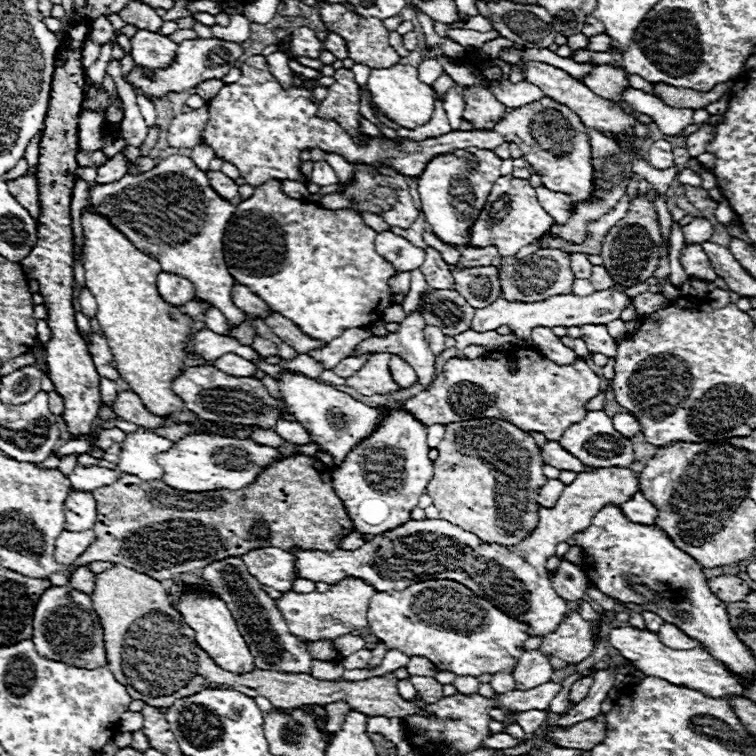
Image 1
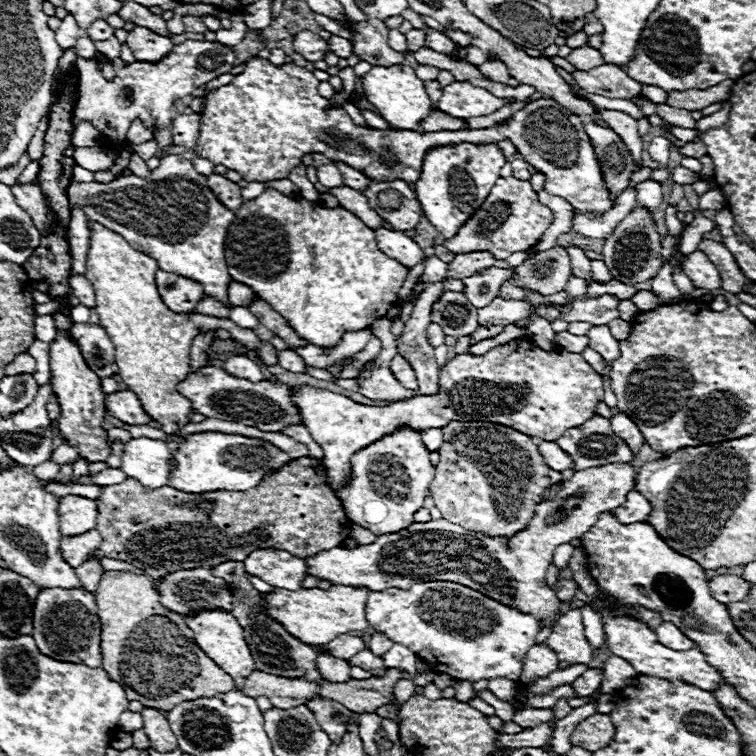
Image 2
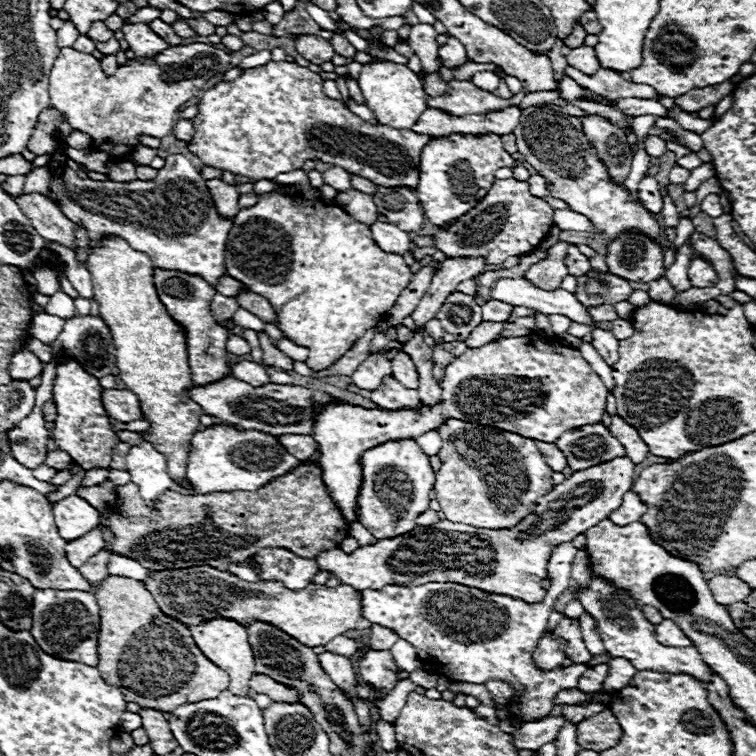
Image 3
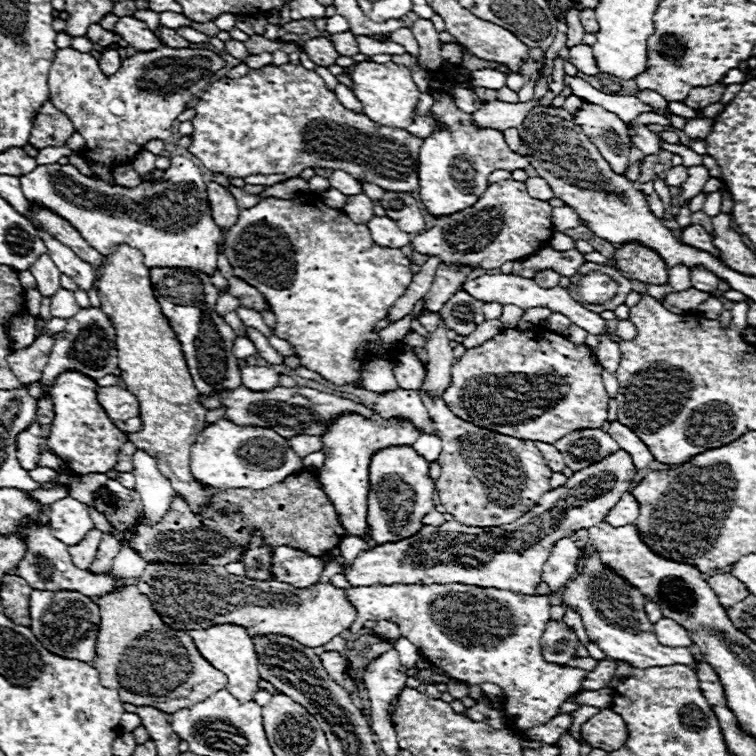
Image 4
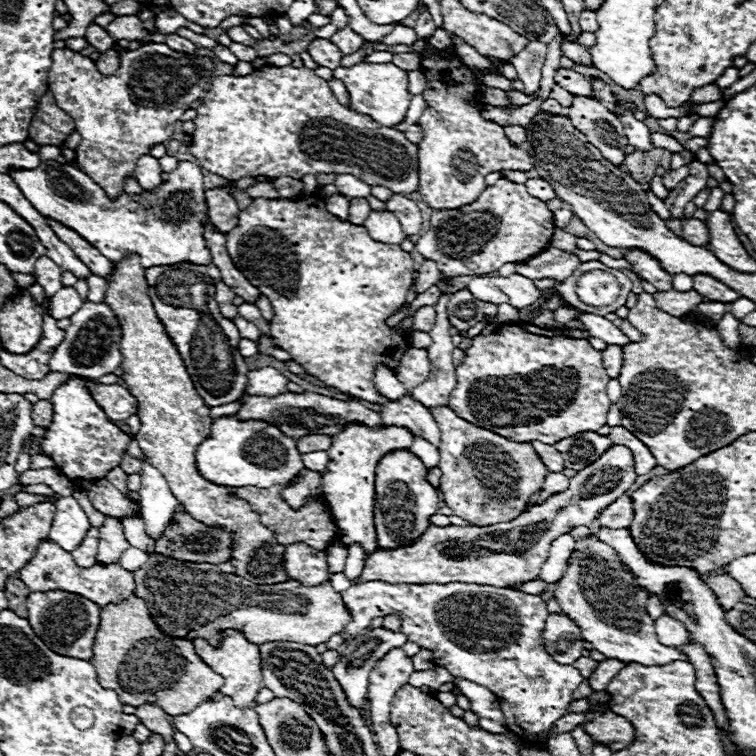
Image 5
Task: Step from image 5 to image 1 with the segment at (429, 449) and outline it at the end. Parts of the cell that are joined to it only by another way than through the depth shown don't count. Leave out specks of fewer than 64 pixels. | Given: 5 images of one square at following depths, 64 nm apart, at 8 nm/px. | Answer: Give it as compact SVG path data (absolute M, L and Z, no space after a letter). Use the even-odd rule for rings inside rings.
M432 424L432 426L428 426L426 442L428 442L430 448L436 448L444 440L444 430L446 430L444 424Z

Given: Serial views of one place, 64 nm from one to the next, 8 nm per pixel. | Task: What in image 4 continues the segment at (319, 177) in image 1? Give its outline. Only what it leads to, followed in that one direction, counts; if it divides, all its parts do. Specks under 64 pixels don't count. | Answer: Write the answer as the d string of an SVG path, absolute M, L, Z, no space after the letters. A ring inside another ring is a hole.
M334 170L334 172L330 174L328 182L330 182L332 188L340 190L344 196L352 196L352 194L360 194L360 192L362 192L358 180L356 180L354 176L350 176L348 172L344 172L344 170Z

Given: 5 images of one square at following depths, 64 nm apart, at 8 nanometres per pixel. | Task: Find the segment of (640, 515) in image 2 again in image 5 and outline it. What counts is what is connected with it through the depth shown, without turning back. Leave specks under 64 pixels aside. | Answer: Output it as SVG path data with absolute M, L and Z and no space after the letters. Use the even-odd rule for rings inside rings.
M622 494L612 506L600 512L600 518L596 520L598 526L608 526L608 528L628 528L634 518L634 508L632 508L632 498Z

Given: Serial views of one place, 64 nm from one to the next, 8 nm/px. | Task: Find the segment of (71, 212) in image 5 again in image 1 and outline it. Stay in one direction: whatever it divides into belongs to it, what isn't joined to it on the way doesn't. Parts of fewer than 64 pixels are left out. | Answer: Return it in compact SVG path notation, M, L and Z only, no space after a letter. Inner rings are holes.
M172 156L164 158L156 168L142 176L126 174L116 182L90 186L88 202L138 250L156 258L162 272L174 272L190 280L198 298L214 304L230 322L240 322L246 314L232 304L236 280L228 272L222 246L228 218L232 216L232 210L236 210L232 202L240 202L238 184L232 180L239 176L238 169L229 162L225 162L225 174L210 170L206 176L190 156Z

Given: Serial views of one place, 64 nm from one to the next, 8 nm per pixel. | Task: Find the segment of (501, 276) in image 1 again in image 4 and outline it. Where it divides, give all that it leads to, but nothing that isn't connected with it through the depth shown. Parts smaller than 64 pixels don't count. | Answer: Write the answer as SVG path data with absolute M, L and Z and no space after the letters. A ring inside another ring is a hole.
M558 231L553 232L552 238L549 240L548 244L554 250L561 252L574 248L574 240L572 240L572 238L568 238L568 236L564 236L562 232ZM540 270L540 272L534 274L534 282L536 282L538 286L544 286L544 288L558 286L560 278L562 278L562 276L560 276L558 272L554 272L554 270Z

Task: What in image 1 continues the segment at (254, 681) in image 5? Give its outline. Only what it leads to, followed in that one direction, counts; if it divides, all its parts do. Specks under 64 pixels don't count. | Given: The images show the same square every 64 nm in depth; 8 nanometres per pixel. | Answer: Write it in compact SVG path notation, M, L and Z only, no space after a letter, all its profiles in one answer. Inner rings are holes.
M190 588L182 594L180 602L176 604L176 610L180 610L180 614L184 616L184 622L188 622L188 626L194 628L196 632L196 644L224 670L230 670L234 674L246 674L248 670L254 670L254 658L242 638L242 634L238 632L236 620L232 618L230 610L226 608L226 604L210 594L202 594L196 588Z

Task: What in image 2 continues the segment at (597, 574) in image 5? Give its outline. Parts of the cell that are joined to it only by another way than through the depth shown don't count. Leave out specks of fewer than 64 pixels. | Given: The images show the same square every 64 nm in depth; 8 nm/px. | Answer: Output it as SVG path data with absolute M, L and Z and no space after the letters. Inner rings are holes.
M590 604L596 612L602 614L602 622L604 622L604 636L606 636L606 646L620 658L628 660L634 670L638 674L650 674L650 676L658 676L664 680L682 680L688 682L692 686L698 686L706 692L712 692L720 686L720 682L724 682L722 674L710 666L706 662L704 652L700 652L698 648L690 648L690 650L672 650L662 646L656 640L654 630L648 630L648 626L644 626L644 622L638 622L634 618L630 618L624 612L610 612L606 608L600 608L598 604Z

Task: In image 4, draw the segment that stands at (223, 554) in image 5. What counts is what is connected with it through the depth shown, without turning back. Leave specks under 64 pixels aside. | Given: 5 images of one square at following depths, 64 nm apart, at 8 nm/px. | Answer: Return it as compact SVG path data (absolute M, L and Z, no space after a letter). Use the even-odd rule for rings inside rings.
M302 468L284 482L272 484L264 490L216 492L210 500L210 508L200 508L198 514L190 510L184 498L174 496L160 522L150 526L144 518L136 526L136 536L122 534L122 544L134 548L146 562L226 566L242 560L254 530L260 530L268 546L292 546L310 556L322 556L336 548L346 532L338 520L336 508L324 494L316 472L312 472L314 470Z

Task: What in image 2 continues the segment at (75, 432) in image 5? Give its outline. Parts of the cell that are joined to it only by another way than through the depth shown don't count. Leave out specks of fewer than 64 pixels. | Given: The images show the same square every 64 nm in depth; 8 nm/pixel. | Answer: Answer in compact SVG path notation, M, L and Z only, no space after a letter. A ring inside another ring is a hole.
M66 306L66 312L54 312L52 314L54 324L56 324L56 338L50 344L50 372L52 372L52 388L54 394L62 406L60 418L58 418L58 430L62 438L70 444L76 446L82 458L88 462L106 462L110 454L110 444L106 442L106 430L102 428L104 420L104 394L100 388L100 378L90 370L86 364L80 346L70 338L70 328L72 328L72 318L70 318L70 306Z

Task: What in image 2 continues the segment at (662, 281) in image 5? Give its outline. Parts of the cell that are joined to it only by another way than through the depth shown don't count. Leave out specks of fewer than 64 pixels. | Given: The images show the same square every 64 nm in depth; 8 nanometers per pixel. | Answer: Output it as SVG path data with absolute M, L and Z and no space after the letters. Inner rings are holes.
M632 208L632 212L618 222L618 226L614 228L614 232L606 238L604 242L604 264L608 266L610 274L624 284L638 284L638 282L646 282L650 278L654 278L662 266L662 258L660 258L660 234L656 228L656 222L650 214L648 208Z

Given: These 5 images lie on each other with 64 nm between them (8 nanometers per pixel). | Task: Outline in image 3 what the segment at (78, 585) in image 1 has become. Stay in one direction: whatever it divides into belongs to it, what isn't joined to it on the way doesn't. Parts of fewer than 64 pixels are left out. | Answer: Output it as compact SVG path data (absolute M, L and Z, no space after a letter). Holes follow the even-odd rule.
M100 550L100 554L92 556L84 566L78 568L78 572L90 582L92 588L96 588L108 576L108 568L106 568L108 558L110 558L110 552L108 550Z

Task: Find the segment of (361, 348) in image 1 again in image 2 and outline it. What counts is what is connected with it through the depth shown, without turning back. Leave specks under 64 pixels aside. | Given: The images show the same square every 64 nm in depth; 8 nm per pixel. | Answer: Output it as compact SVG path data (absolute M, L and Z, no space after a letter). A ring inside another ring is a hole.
M426 286L424 294L414 306L410 320L404 324L404 332L396 336L398 354L404 356L410 366L416 370L416 378L420 382L420 394L435 394L438 386L438 364L434 358L434 348L426 340L426 326L430 324L432 302L436 302L438 294L444 292L442 286Z

